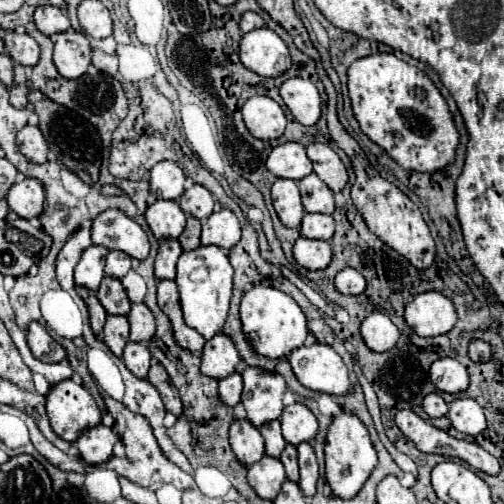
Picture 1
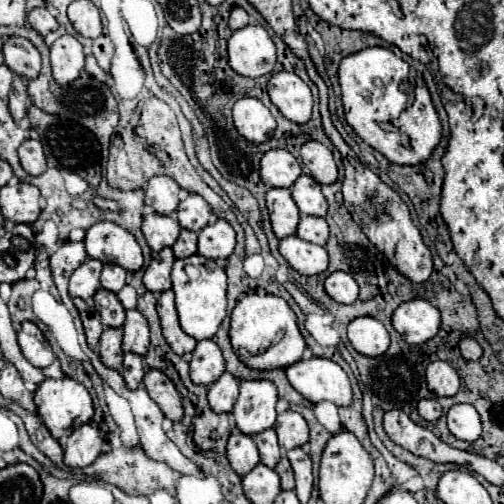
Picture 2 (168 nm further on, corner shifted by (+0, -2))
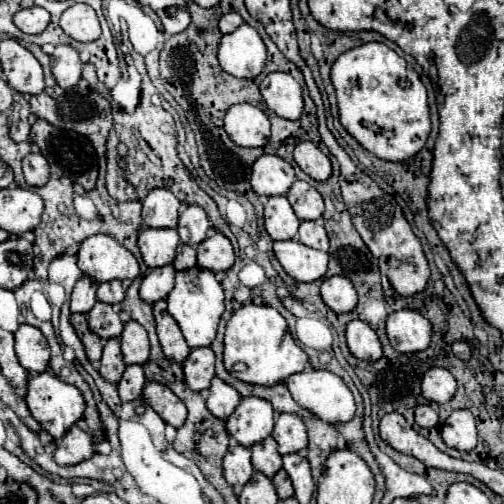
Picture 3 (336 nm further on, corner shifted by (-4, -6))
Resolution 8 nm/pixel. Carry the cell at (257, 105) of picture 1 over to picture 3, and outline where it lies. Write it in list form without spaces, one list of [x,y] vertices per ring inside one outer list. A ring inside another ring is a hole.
[[[234,104],[224,116],[224,130],[238,146],[264,146],[270,138],[268,116],[252,104]]]

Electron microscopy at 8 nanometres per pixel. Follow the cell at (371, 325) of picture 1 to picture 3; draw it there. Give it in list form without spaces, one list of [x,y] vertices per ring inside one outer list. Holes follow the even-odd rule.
[[[352,320],[346,326],[346,344],[352,356],[366,362],[376,362],[382,358],[382,346],[376,332],[362,320]]]

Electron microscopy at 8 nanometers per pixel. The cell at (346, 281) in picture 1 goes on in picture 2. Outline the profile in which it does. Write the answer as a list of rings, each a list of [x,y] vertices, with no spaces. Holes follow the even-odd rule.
[[[332,272],[324,282],[326,292],[340,304],[352,304],[358,298],[358,284],[346,272]]]

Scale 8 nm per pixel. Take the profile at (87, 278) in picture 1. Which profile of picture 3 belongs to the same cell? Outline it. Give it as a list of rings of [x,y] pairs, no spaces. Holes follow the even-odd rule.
[[[82,276],[74,290],[72,290],[72,298],[70,298],[70,312],[78,312],[78,314],[88,314],[90,308],[96,304],[96,290],[98,284],[92,282],[88,276]]]

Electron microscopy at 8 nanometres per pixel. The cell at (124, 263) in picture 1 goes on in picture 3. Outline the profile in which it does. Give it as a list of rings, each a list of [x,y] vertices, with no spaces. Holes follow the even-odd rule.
[[[110,280],[110,282],[102,282],[98,286],[98,292],[96,292],[98,300],[100,302],[106,302],[106,304],[118,304],[124,300],[124,286],[120,280]]]

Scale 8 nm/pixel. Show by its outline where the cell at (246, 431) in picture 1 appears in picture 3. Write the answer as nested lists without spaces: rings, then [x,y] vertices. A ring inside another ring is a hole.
[[[240,444],[230,446],[222,460],[222,472],[226,482],[232,488],[242,488],[246,480],[250,480],[250,476],[254,474],[254,468],[250,462],[250,450]]]

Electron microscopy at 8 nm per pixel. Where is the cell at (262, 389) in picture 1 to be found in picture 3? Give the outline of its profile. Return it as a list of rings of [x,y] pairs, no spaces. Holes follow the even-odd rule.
[[[256,396],[242,398],[240,406],[226,420],[226,432],[246,448],[268,438],[272,434],[272,426],[274,426],[272,404]]]

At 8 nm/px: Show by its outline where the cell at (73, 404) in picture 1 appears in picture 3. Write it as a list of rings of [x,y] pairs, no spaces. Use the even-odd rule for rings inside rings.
[[[28,374],[28,390],[26,390],[26,404],[34,420],[54,438],[60,440],[66,434],[66,428],[70,428],[76,420],[82,418],[84,414],[84,398],[76,386],[70,386],[62,382],[54,374]]]

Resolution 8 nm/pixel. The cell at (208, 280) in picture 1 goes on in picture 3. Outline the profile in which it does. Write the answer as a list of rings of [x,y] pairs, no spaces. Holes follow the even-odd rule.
[[[190,268],[186,272],[176,272],[176,286],[168,294],[166,302],[168,302],[170,316],[180,326],[180,330],[186,338],[186,344],[190,348],[212,344],[212,340],[216,336],[216,330],[218,330],[220,316],[224,312],[224,292],[222,292],[222,286],[216,280],[214,272],[200,270],[200,268]]]

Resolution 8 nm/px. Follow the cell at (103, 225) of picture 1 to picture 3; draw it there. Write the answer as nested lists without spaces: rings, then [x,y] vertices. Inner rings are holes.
[[[94,234],[86,238],[78,248],[78,268],[94,282],[110,280],[134,280],[140,266],[132,252],[122,248],[112,236]]]

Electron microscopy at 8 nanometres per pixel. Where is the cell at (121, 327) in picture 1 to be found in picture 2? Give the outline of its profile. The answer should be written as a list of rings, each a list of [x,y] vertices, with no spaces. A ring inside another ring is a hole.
[[[104,328],[98,344],[98,354],[108,368],[120,370],[122,366],[122,328]]]

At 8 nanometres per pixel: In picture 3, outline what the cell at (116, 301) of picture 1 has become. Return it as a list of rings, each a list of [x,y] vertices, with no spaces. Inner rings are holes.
[[[102,302],[94,304],[94,308],[86,314],[86,320],[88,320],[90,332],[100,336],[102,340],[118,338],[122,334],[122,328],[124,328],[124,324],[120,322],[120,318],[112,310],[112,306],[110,304],[102,304]]]

